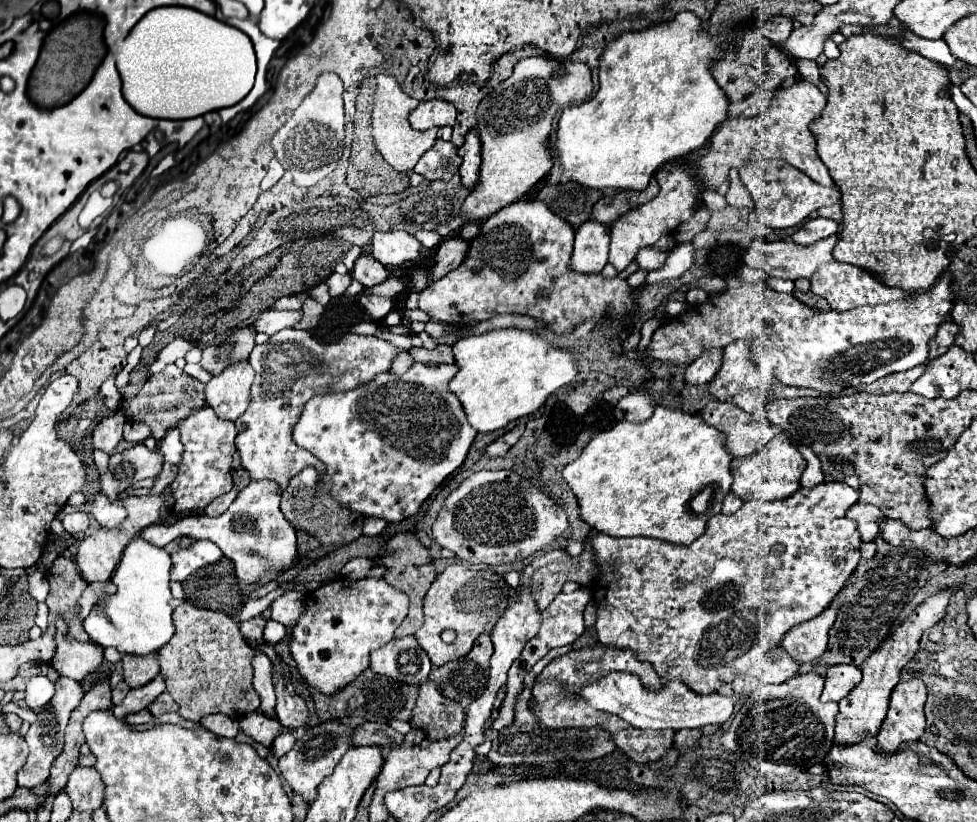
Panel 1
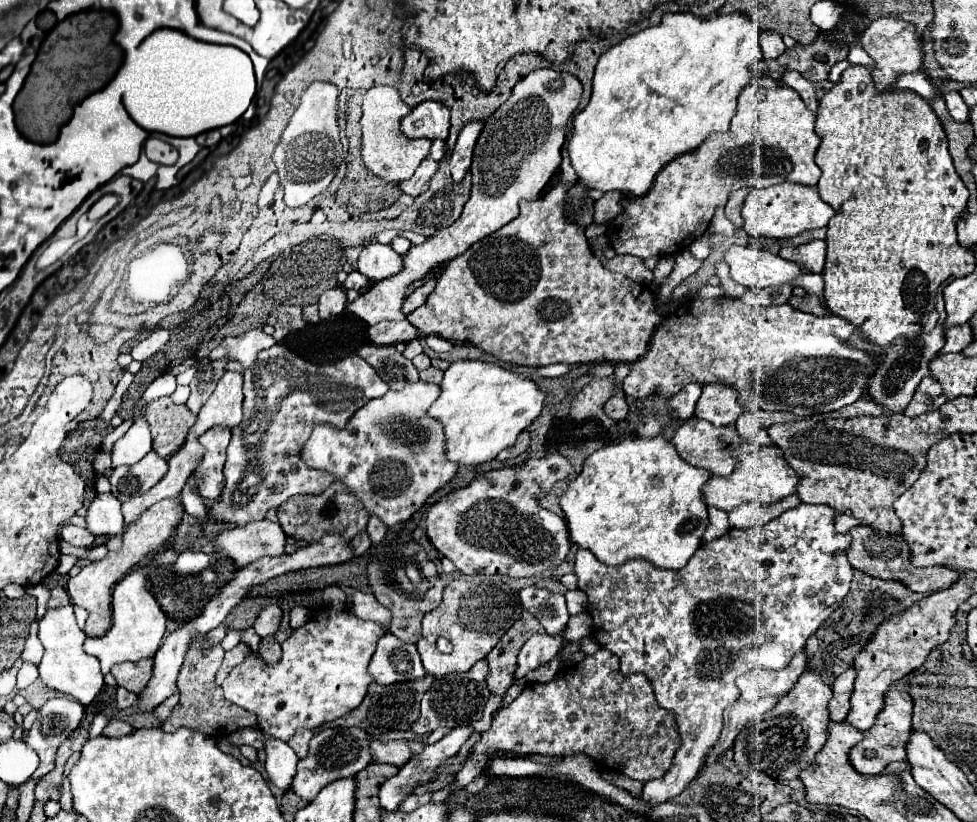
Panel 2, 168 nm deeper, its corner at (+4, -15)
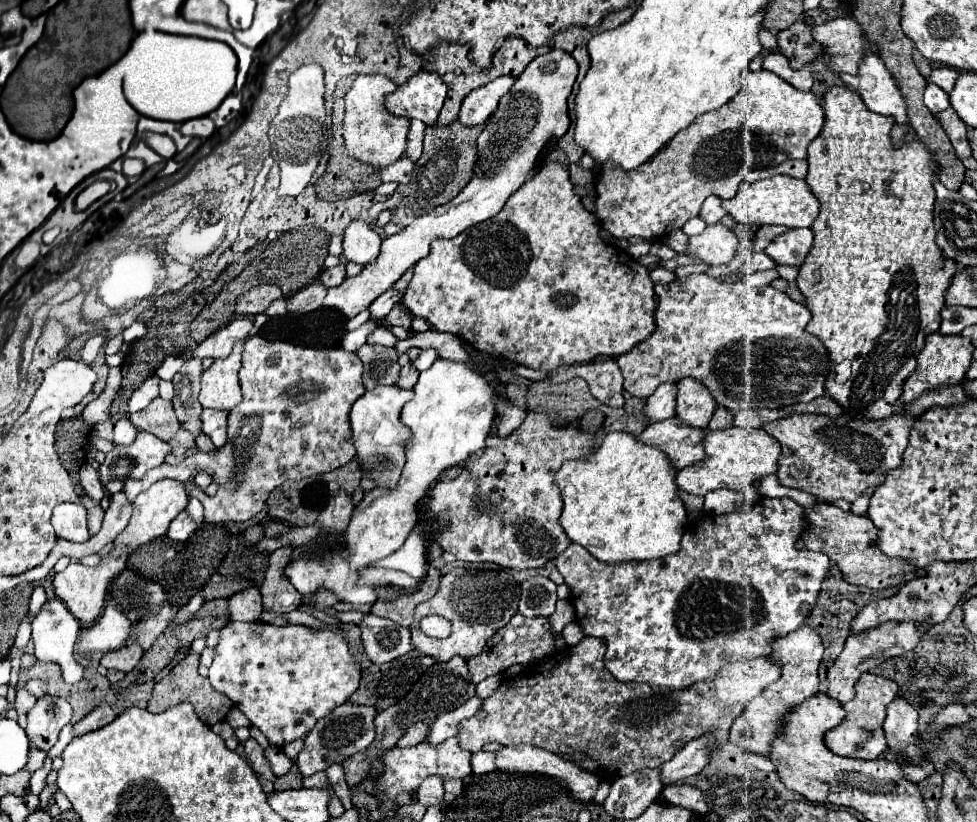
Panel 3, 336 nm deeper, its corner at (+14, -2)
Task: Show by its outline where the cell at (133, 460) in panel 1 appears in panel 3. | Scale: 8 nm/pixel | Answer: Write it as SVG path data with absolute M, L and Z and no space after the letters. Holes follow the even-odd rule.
M138 433L138 439L128 445L116 445L106 453L104 463L100 465L100 481L106 493L114 495L124 489L124 481L142 479L146 471L164 463L164 457L170 453L170 445L160 441L152 433Z

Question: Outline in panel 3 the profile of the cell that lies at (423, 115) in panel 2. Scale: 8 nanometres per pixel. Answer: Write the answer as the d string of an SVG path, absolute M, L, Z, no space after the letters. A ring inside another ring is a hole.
M420 71L386 97L386 109L398 117L420 119L426 125L434 125L444 99L444 81L436 73Z

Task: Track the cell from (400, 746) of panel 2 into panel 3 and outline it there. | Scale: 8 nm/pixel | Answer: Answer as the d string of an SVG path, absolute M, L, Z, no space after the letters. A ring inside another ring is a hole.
M414 723L412 727L404 729L404 735L402 735L402 739L400 739L396 745L398 745L398 747L412 747L412 745L418 745L418 743L424 741L426 733L428 733L428 725L424 725L424 723Z

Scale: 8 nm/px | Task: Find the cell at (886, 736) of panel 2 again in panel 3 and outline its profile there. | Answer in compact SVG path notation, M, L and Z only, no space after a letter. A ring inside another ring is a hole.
M862 673L858 683L856 683L854 699L844 703L844 709L848 713L844 723L840 723L836 729L828 731L824 737L826 747L830 751L834 751L836 755L842 755L842 757L854 757L854 759L876 759L876 757L880 757L888 749L886 739L884 739L884 731L882 731L886 707L896 697L898 697L898 685L894 681L880 677L880 675L872 675L872 673Z

